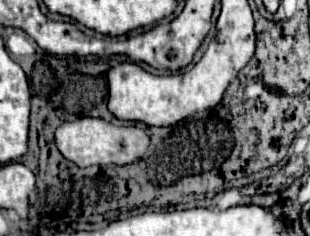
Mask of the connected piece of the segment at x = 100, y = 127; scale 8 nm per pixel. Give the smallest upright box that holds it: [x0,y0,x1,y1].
[56,117,150,167]

